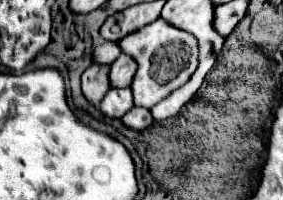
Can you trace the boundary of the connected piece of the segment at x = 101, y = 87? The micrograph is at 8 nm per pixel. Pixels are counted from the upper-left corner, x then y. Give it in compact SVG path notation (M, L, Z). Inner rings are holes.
M91 64L83 76L81 76L81 88L83 88L83 94L85 98L91 102L91 104L99 104L103 100L103 96L107 94L107 90L111 88L111 82L109 82L109 70L111 66L109 64Z

